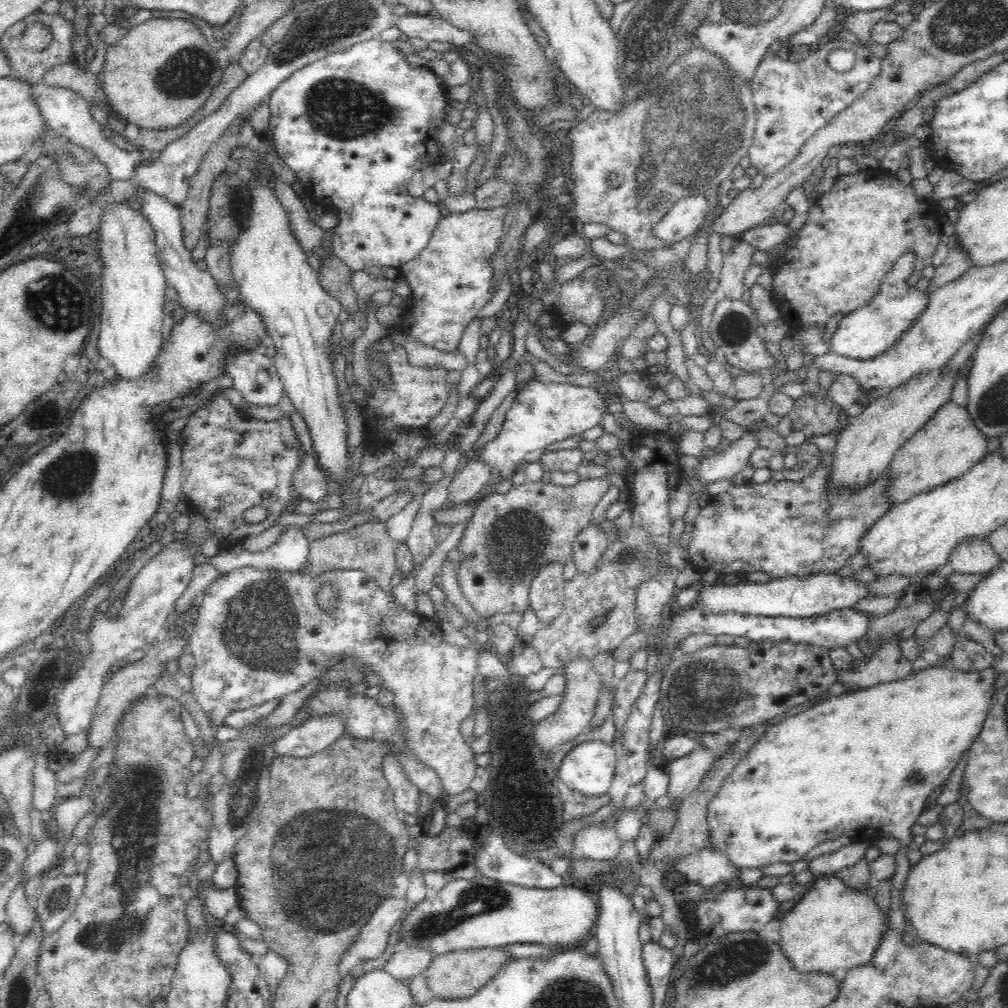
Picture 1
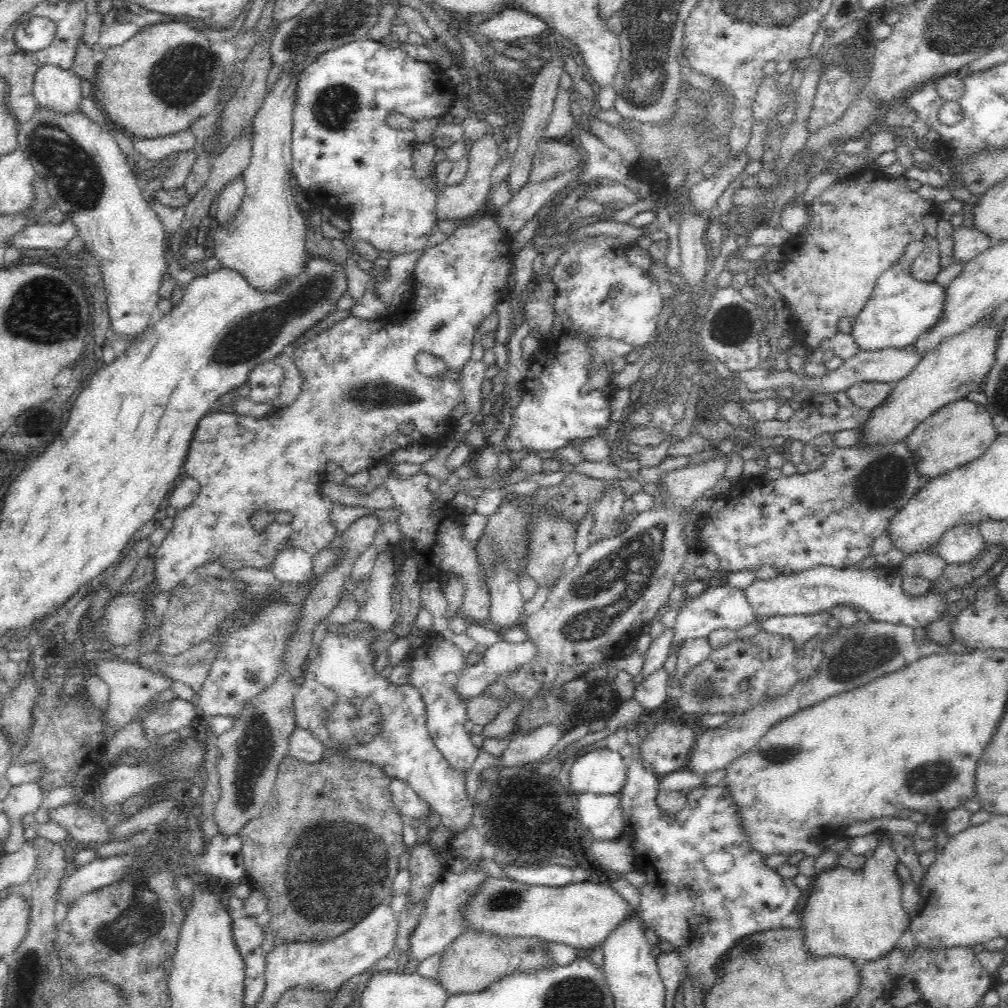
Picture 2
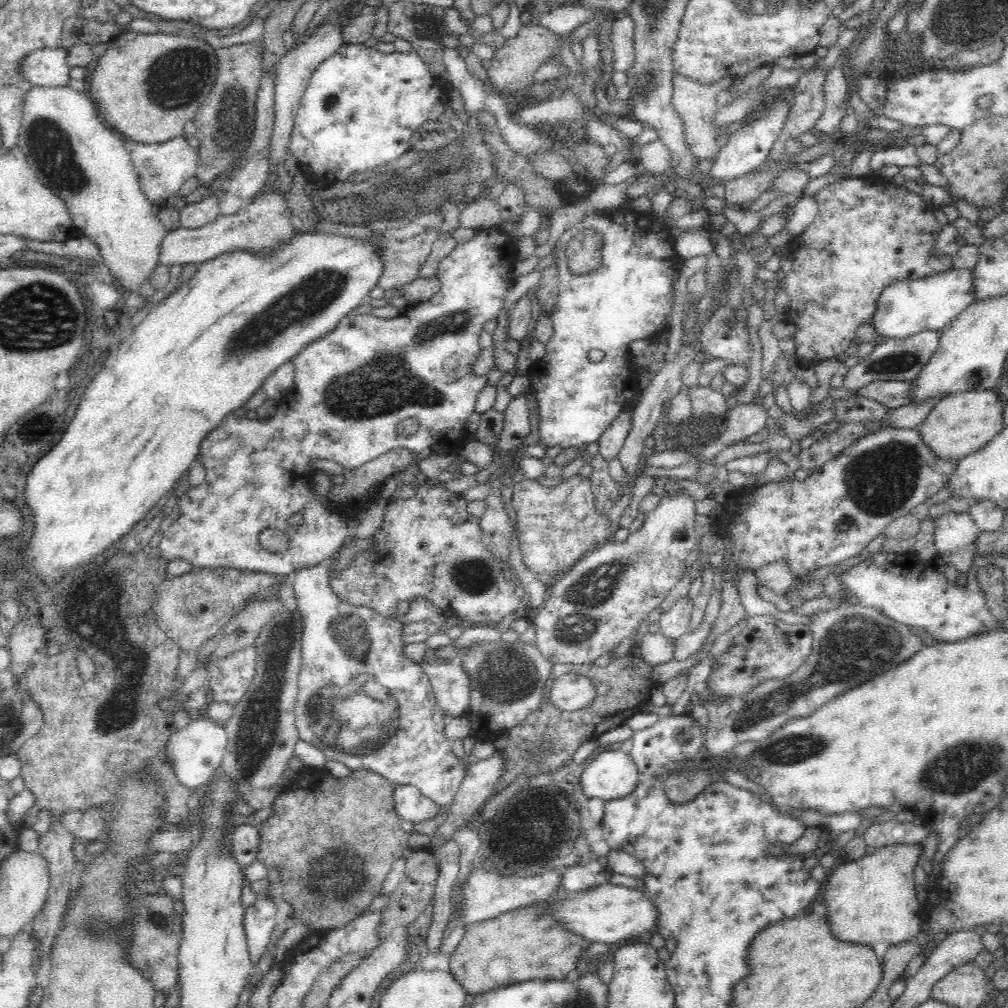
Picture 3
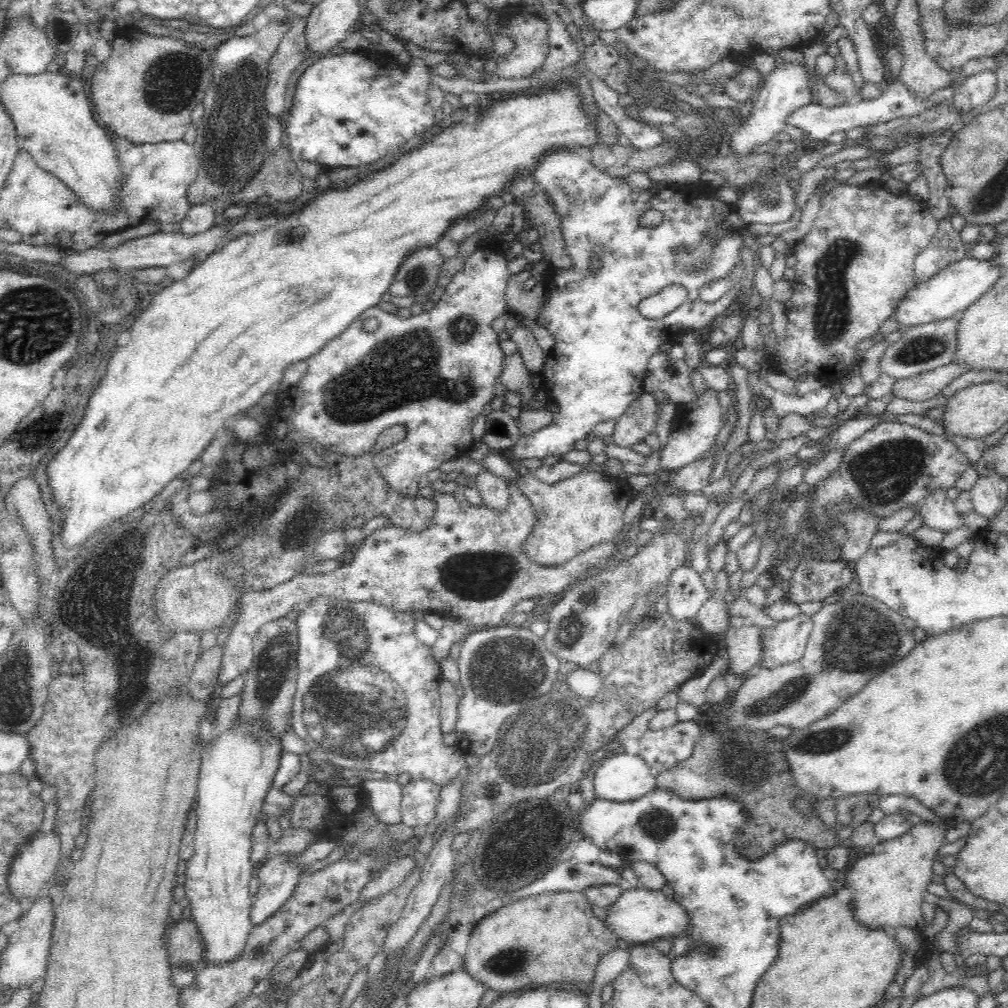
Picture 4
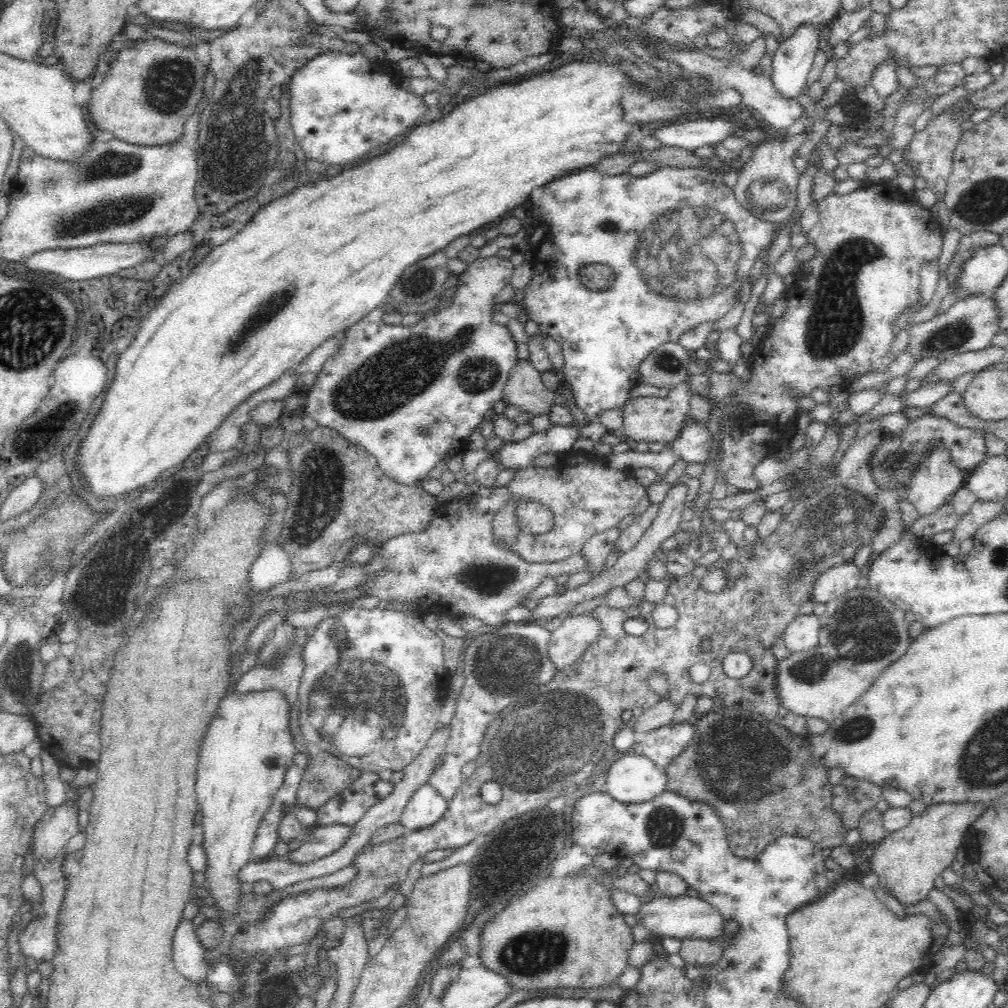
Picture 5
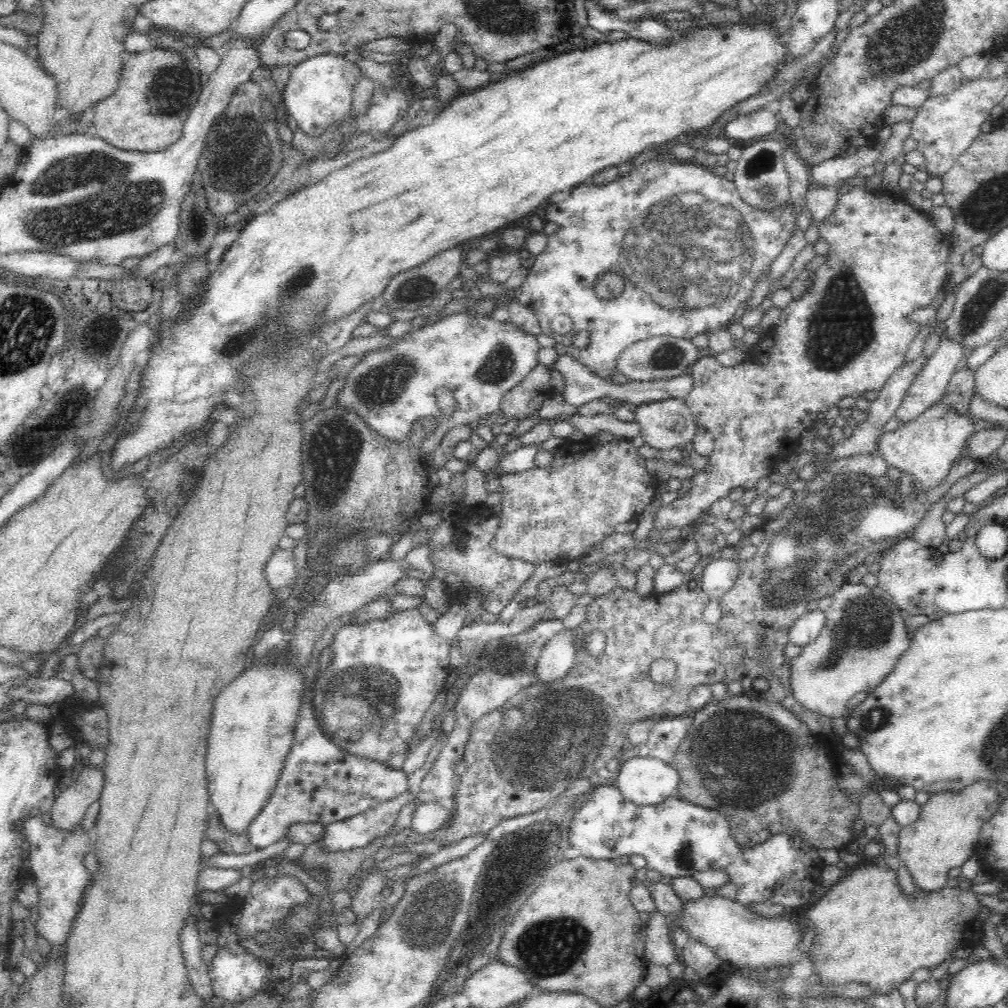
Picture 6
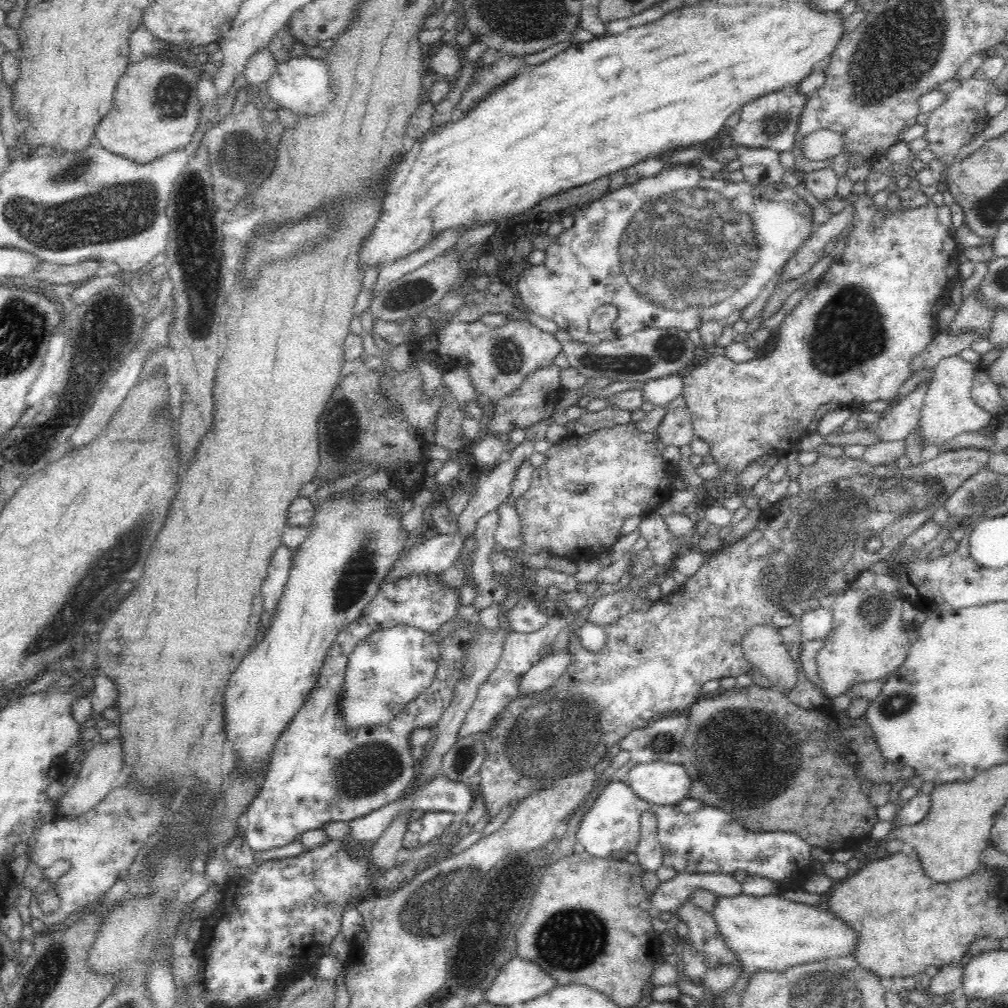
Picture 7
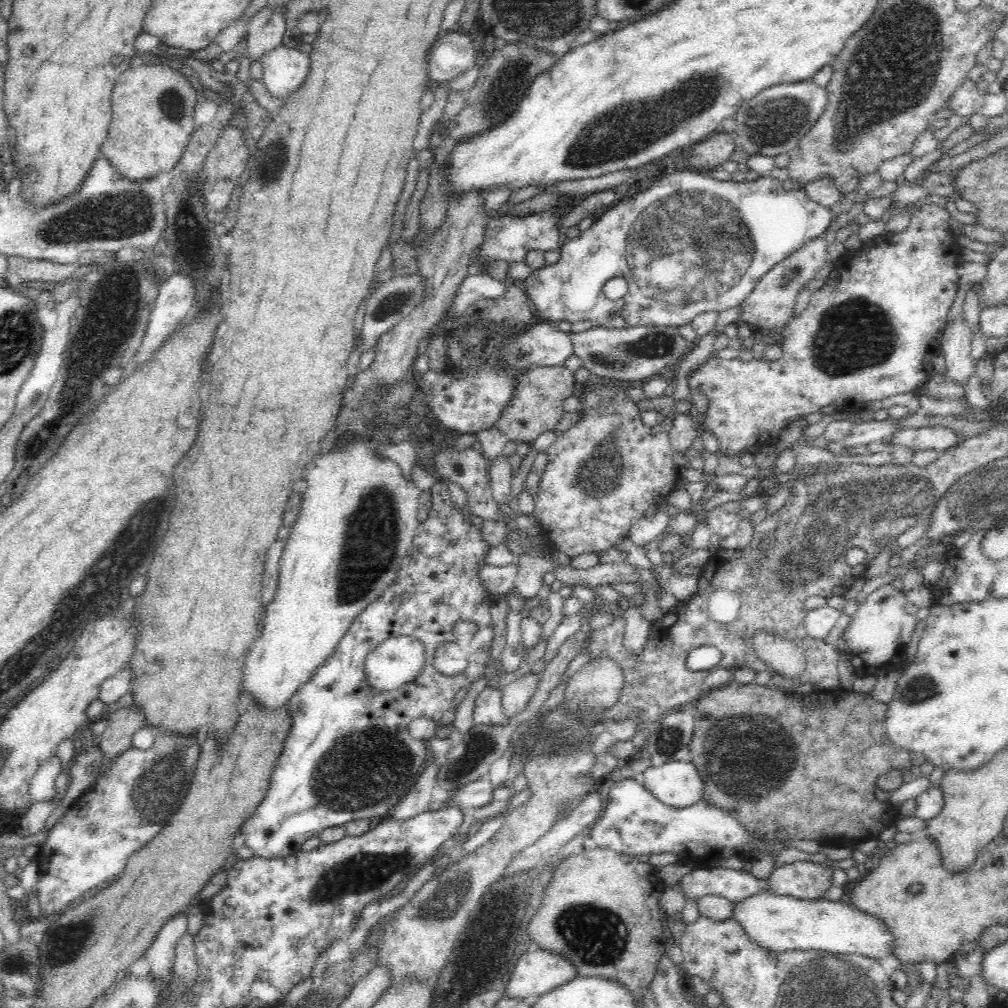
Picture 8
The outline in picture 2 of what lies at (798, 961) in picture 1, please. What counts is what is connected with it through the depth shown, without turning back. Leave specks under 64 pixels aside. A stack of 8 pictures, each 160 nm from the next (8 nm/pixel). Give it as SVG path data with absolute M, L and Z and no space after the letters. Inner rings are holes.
M880 835L872 856L862 868L852 870L835 865L833 868L818 872L818 877L809 886L809 897L805 906L797 911L800 915L798 929L804 931L802 945L804 945L806 955L810 955L812 959L840 956L854 962L873 961L888 954L894 946L898 945L898 938L910 927L910 918L900 904L902 884L894 869L898 862L898 855L891 847L889 838L887 835Z

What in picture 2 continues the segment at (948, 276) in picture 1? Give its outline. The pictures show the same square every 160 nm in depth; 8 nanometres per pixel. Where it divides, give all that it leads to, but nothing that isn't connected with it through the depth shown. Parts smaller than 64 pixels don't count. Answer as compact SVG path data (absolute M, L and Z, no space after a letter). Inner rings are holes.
M954 226L952 230L952 262L966 264L992 245L990 239L972 226Z

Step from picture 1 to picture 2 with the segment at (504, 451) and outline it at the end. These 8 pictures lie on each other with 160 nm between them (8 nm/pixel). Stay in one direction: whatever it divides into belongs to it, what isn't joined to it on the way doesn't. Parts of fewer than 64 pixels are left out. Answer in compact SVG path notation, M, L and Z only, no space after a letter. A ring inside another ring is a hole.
M596 235L587 236L580 242L568 243L566 252L553 266L549 279L556 285L556 298L554 298L553 329L547 338L540 339L540 353L529 363L526 383L522 400L514 406L511 412L512 425L509 427L504 444L510 450L523 448L532 450L555 450L566 446L572 440L586 440L602 433L609 424L610 403L601 390L586 389L588 380L588 367L590 363L590 342L597 336L623 341L636 350L651 345L658 345L658 314L662 306L662 295L659 285L644 277L639 267L632 266L626 261L624 250L628 246L621 246L616 238ZM617 284L620 294L615 298L608 296L608 288Z

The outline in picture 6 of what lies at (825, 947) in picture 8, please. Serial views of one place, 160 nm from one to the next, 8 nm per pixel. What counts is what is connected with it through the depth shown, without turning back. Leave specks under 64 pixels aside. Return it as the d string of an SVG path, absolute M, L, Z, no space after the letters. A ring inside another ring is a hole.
M702 895L694 900L684 900L682 914L669 919L672 929L680 928L688 938L702 942L716 951L720 961L728 960L742 968L771 968L776 966L792 966L808 956L802 950L802 928L794 922L792 916L764 918L744 908L744 904L720 897L718 895Z

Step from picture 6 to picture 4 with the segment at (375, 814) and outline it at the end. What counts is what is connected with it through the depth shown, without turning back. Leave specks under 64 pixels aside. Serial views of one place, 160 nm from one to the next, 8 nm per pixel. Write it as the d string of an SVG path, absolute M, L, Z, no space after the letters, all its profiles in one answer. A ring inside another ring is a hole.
M278 855L260 865L257 865L254 876L259 880L258 892L253 897L253 902L251 910L249 912L249 919L252 927L262 924L265 920L270 918L273 912L276 912L284 906L284 903L292 896L295 886L297 884L298 878L302 875L302 866L290 865L288 862L288 855Z

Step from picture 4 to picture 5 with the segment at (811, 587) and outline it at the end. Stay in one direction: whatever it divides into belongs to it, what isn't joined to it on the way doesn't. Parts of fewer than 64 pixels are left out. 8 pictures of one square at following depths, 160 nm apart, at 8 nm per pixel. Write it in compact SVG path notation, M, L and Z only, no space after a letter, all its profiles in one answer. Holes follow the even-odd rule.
M846 562L841 566L834 566L822 572L811 594L811 602L814 603L828 603L846 594L849 590L856 589L859 579L862 577L864 571L860 570L858 566L851 562Z

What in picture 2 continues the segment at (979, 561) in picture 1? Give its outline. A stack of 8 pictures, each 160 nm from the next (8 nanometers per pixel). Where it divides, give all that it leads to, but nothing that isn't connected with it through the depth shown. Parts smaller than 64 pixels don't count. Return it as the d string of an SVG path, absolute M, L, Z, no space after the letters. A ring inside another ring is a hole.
M976 525L953 526L938 542L936 553L947 565L962 565L974 562L984 554L986 542Z

